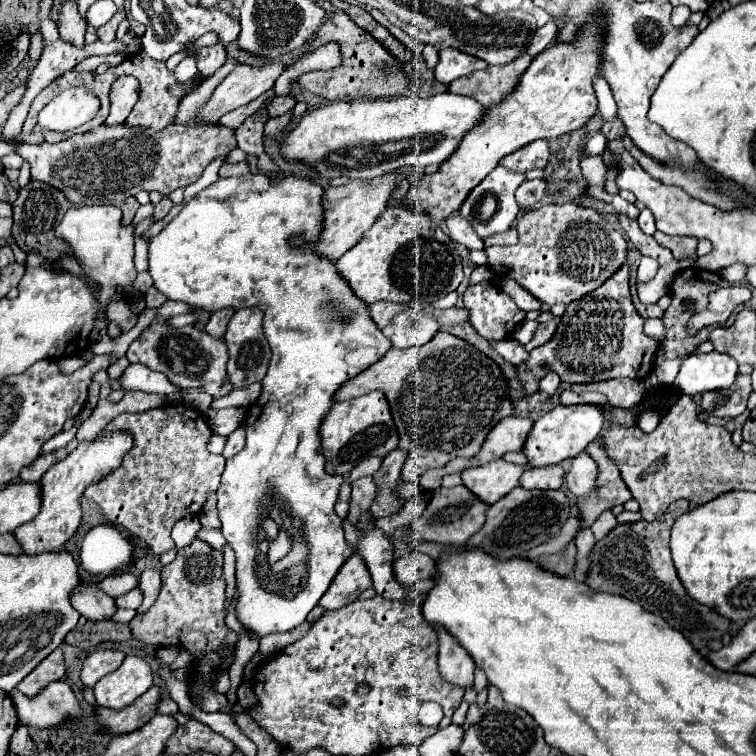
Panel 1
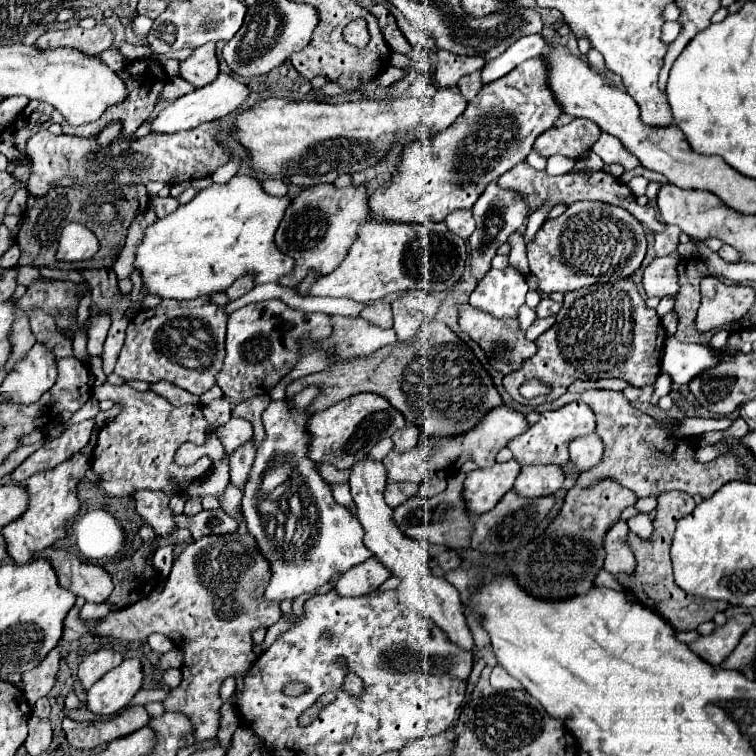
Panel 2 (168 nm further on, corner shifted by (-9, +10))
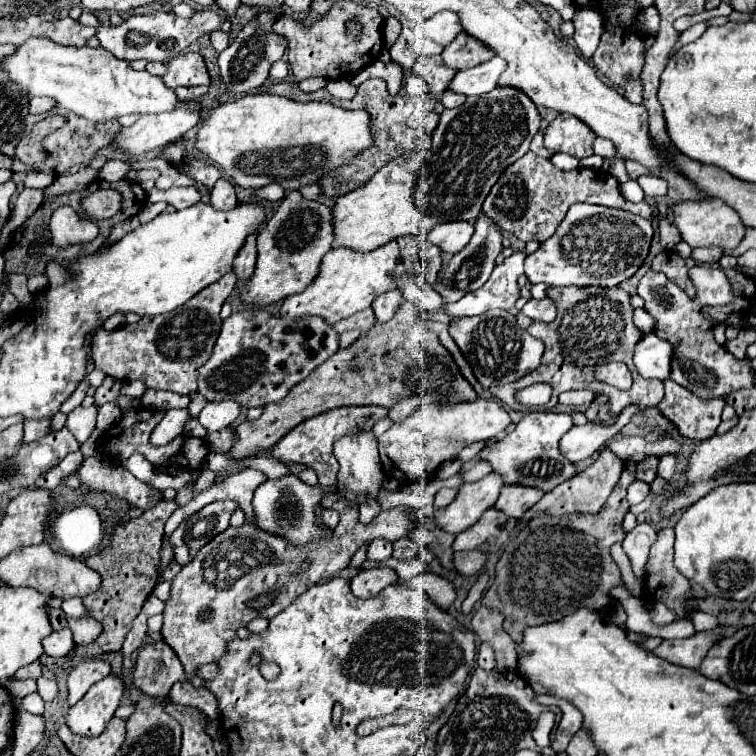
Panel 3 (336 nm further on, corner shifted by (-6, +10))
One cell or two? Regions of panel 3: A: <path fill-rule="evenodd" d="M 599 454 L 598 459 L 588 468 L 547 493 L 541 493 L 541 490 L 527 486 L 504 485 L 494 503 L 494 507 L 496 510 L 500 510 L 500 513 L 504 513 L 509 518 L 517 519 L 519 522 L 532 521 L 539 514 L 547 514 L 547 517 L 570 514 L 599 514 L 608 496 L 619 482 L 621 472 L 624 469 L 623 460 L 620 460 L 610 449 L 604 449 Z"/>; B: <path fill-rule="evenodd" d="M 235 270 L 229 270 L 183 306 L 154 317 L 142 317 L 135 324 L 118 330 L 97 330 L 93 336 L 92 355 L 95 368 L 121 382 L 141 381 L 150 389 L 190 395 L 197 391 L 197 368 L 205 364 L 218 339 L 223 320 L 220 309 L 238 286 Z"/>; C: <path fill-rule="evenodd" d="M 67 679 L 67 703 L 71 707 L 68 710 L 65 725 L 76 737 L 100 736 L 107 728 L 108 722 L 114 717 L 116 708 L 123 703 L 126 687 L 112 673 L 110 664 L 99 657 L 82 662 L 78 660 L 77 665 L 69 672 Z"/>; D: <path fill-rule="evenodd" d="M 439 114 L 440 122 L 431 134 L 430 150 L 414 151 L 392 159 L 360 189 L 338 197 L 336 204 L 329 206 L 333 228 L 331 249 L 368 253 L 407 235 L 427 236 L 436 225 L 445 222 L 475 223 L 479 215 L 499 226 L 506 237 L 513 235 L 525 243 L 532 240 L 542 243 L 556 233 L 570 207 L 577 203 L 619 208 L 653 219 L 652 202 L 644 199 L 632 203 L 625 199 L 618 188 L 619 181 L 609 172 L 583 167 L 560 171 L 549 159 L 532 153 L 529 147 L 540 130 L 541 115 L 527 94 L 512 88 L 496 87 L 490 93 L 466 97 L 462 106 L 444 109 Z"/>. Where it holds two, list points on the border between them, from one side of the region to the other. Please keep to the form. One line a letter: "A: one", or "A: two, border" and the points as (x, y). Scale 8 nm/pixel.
A: two, border (543, 493), (530, 508), (518, 520)
B: one
C: two, border (111, 673), (96, 681), (71, 706)
D: two, border (529, 149), (497, 178), (483, 199), (480, 214)

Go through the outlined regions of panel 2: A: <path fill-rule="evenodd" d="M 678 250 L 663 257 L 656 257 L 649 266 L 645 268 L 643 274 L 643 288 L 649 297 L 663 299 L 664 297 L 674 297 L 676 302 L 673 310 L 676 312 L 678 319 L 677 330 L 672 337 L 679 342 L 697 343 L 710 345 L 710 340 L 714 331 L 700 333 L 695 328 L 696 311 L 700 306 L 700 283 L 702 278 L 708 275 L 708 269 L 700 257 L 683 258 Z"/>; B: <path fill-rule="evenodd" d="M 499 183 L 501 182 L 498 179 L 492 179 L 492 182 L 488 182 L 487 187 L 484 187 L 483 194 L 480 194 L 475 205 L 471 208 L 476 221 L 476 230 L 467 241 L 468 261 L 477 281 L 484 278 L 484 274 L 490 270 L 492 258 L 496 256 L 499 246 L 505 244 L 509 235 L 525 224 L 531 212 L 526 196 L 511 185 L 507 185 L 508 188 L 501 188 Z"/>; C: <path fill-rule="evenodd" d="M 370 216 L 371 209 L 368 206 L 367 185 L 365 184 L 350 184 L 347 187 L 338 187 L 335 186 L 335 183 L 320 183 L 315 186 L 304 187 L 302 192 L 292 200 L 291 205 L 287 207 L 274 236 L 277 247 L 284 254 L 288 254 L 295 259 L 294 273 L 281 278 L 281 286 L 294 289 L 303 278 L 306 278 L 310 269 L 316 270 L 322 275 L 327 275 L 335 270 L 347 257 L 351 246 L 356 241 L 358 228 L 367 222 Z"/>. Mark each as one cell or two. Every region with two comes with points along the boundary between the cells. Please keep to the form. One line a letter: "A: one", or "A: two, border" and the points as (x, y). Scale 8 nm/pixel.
A: two, border (682, 259), (676, 266), (679, 287), (675, 297)
B: one
C: one

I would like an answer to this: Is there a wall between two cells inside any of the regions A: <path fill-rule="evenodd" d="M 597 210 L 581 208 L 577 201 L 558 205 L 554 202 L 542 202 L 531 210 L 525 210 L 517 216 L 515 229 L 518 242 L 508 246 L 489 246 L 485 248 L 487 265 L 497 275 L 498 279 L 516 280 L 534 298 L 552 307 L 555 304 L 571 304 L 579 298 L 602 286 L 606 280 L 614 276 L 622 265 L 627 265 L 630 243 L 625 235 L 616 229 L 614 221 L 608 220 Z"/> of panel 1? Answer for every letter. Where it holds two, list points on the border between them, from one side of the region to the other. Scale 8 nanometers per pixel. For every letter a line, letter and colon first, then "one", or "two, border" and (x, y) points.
A: one

